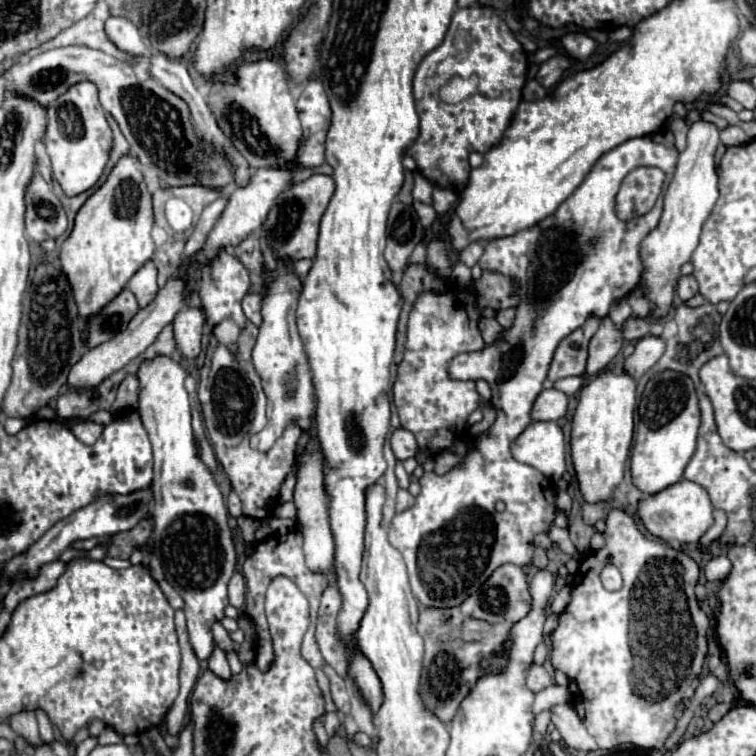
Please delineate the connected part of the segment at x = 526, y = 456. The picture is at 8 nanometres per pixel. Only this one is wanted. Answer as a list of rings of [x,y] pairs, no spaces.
[[[532,422],[512,442],[512,456],[536,468],[546,478],[562,478],[564,462],[564,434],[556,422]]]

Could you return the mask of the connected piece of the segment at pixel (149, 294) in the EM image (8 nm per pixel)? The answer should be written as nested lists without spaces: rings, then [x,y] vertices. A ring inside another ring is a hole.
[[[148,260],[128,282],[128,288],[134,292],[134,296],[142,308],[148,306],[148,302],[152,302],[152,298],[158,292],[156,276],[158,276],[158,270],[156,270],[154,262]]]

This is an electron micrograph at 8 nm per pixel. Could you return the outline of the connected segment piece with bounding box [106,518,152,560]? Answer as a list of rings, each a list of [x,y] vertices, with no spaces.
[[[144,518],[140,520],[134,528],[126,530],[126,532],[116,532],[110,536],[106,548],[108,548],[108,556],[120,558],[120,560],[128,560],[130,554],[144,546],[148,542],[152,534],[152,518]]]

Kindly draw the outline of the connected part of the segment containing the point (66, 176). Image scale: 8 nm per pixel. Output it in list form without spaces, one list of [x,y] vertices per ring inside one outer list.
[[[84,80],[70,86],[46,108],[46,150],[52,162],[52,176],[68,196],[76,196],[92,188],[104,172],[112,148],[112,132],[106,114],[98,102],[98,88]]]

